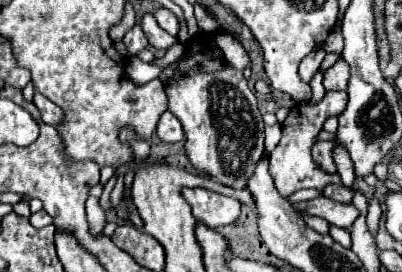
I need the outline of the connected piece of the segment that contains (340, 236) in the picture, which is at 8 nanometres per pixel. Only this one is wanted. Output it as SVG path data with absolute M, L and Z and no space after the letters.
M330 224L330 236L332 236L336 242L340 242L342 246L350 248L350 232L348 232L348 230L344 230L344 228L338 228L338 226Z

